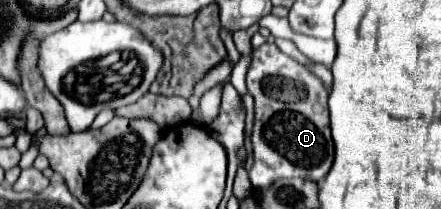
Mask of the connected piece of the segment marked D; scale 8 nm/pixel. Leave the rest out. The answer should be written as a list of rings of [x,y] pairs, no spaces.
[[[266,43],[252,51],[246,85],[256,105],[252,131],[254,165],[248,173],[254,189],[268,187],[276,179],[288,177],[302,177],[310,181],[324,179],[334,161],[334,143],[330,137],[326,105],[328,93],[324,91],[322,81],[304,65],[284,55],[276,45]]]

